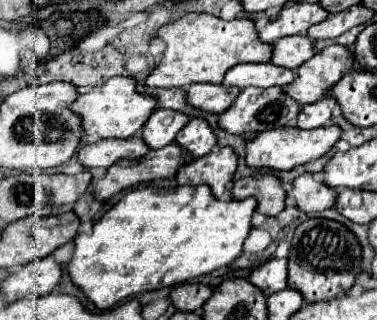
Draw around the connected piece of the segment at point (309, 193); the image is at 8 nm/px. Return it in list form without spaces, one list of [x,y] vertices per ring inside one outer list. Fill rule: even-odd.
[[[301,174],[299,178],[295,178],[293,188],[287,192],[287,196],[293,196],[295,206],[301,212],[319,212],[335,204],[335,190],[327,188],[313,174]]]

